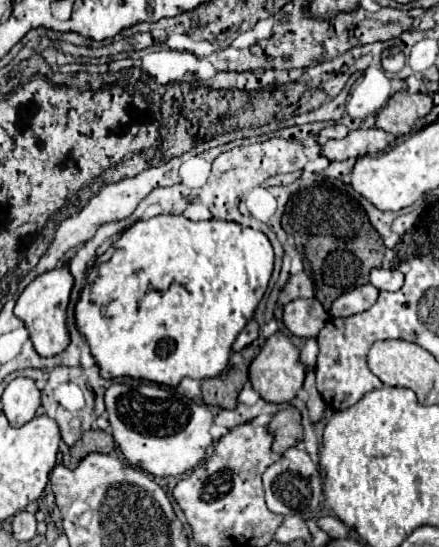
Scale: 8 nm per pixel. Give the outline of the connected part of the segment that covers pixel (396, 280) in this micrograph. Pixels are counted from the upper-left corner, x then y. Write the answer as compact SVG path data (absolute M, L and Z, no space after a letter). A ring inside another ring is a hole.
M371 270L371 284L377 290L399 290L403 286L403 274L399 270Z

